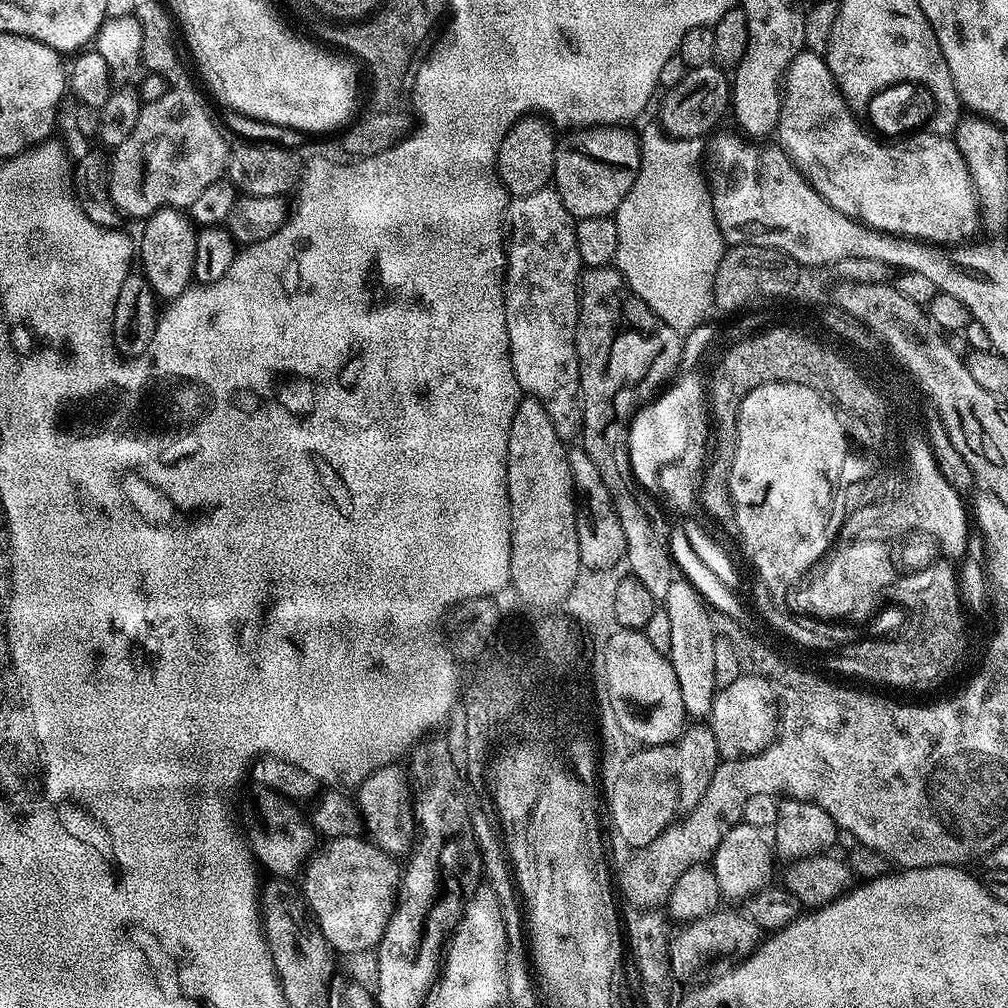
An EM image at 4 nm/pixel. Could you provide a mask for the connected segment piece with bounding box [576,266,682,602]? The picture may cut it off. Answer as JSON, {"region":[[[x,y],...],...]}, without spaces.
{"region":[[[619,267],[584,268],[580,273],[578,295],[580,313],[576,323],[576,358],[580,367],[582,436],[584,432],[582,447],[590,462],[598,466],[598,474],[602,474],[602,482],[612,495],[612,504],[616,507],[616,513],[622,522],[622,534],[626,540],[624,554],[626,564],[631,568],[631,575],[638,582],[642,582],[642,586],[646,586],[646,590],[650,590],[650,594],[658,602],[663,602],[674,579],[673,560],[668,548],[659,550],[663,541],[656,537],[643,506],[636,501],[636,496],[628,485],[634,480],[628,460],[628,434],[636,412],[657,395],[656,387],[677,371],[681,360],[682,336],[670,326],[666,326],[666,322],[662,322],[662,318],[658,318],[658,314],[654,314],[654,310],[650,310],[650,306],[646,306],[646,302],[642,302],[642,298],[634,294],[634,290],[620,273]]]}

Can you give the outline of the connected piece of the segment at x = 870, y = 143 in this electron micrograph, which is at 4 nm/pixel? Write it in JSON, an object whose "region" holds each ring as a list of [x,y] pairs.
{"region":[[[805,50],[798,53],[788,67],[782,85],[778,144],[808,179],[810,186],[814,186],[814,190],[834,206],[834,210],[878,232],[888,232],[891,236],[923,242],[928,246],[960,246],[971,241],[976,227],[982,224],[982,213],[970,170],[955,143],[948,138],[936,138],[925,148],[895,148],[892,142],[880,145],[881,141],[856,120],[859,120],[857,113],[844,100],[840,85],[828,69],[827,59],[819,52]]]}

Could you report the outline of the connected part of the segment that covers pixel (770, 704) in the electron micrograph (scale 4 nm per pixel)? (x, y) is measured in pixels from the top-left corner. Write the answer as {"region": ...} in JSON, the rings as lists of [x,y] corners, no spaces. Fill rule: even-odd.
{"region":[[[742,674],[730,686],[719,689],[713,698],[710,727],[719,751],[722,751],[722,740],[756,746],[760,752],[766,750],[766,746],[776,739],[776,726],[779,723],[778,692],[766,676]]]}

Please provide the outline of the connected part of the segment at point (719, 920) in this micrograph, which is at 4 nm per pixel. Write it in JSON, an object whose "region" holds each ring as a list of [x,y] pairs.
{"region":[[[717,910],[708,916],[703,916],[697,920],[687,921],[683,926],[671,933],[668,942],[668,970],[673,981],[677,980],[680,984],[691,985],[699,981],[704,971],[711,964],[716,964],[719,960],[728,960],[731,956],[743,958],[749,955],[761,943],[762,929],[754,926],[744,916],[743,911],[724,912]]]}

